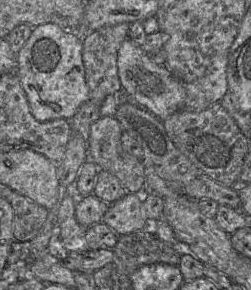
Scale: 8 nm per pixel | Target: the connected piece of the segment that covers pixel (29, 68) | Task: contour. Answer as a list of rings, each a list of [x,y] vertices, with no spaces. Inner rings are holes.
[[[55,23],[35,26],[17,53],[17,62],[16,73],[36,120],[70,120],[89,99],[90,90],[83,64],[83,38],[79,32],[69,32]]]

